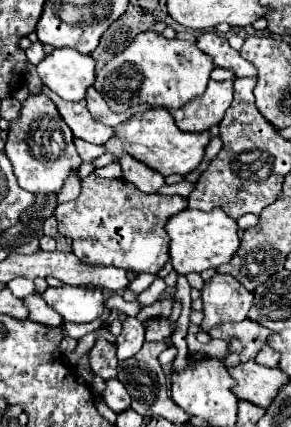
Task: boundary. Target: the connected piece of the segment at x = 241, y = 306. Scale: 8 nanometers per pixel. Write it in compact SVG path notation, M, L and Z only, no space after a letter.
M216 273L204 283L200 293L204 303L204 331L210 331L210 327L220 323L244 321L252 305L252 293L228 273Z

